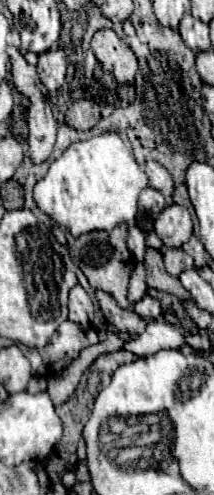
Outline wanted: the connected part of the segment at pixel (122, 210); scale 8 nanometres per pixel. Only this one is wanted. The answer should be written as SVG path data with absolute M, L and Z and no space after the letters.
M103 132L99 136L93 136L83 142L75 142L75 146L69 146L61 158L57 158L47 176L35 184L35 202L41 212L49 214L55 222L65 226L75 238L93 232L93 230L111 230L119 222L135 220L137 214L137 198L141 190L149 186L149 178L143 172L143 168L137 164L133 152L127 148L127 144L121 140L117 132Z

